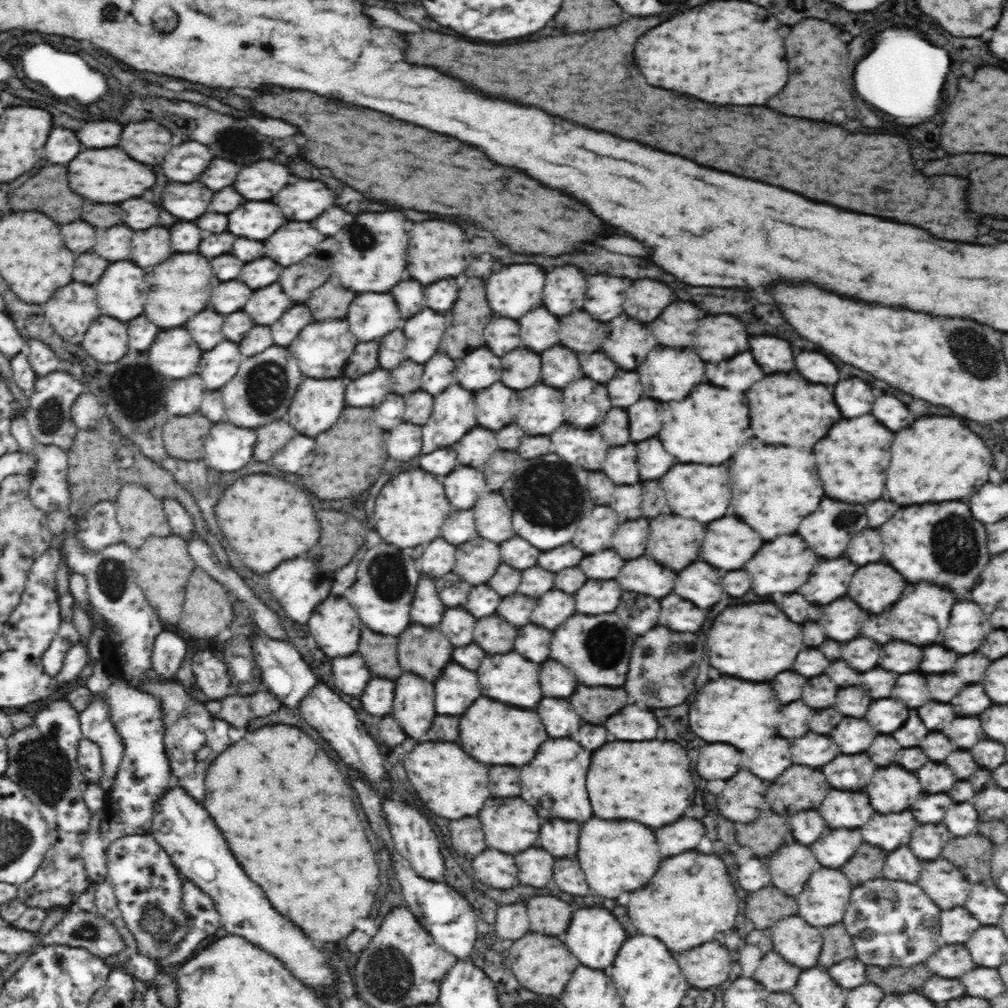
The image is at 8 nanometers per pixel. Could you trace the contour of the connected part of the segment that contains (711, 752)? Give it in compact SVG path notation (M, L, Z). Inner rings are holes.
M708 744L700 748L696 760L696 772L704 780L728 780L740 766L740 752L728 744Z

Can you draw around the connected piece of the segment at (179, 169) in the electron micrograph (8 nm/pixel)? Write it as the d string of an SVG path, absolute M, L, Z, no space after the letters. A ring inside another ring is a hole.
M184 142L180 146L172 146L172 150L164 156L164 172L174 182L194 182L208 168L212 160L212 152L200 142Z

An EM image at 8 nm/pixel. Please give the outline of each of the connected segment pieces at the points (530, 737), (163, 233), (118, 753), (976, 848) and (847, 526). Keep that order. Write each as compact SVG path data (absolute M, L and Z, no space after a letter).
M480 696L462 716L460 716L460 746L484 764L510 764L524 766L532 762L542 742L548 740L540 716L530 710L520 710L504 706L502 702L492 702Z
M148 228L144 232L136 232L132 238L132 262L140 268L156 266L172 254L170 232L166 228Z
M94 699L86 710L81 710L78 714L82 738L100 747L102 776L99 785L109 792L123 758L124 743L116 731L116 726L108 719L107 706L100 699Z
M984 836L954 838L944 846L942 856L952 861L970 882L984 882L990 878L992 842Z
M824 498L818 510L802 520L798 532L812 546L816 554L824 558L840 558L846 552L846 546L852 540L852 536L866 526L868 526L868 520L862 504L846 504L846 502L836 502L832 498Z

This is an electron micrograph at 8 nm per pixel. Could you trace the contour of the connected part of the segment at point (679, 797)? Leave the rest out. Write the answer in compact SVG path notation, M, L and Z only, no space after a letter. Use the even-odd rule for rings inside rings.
M608 742L592 754L588 794L594 816L636 820L652 828L676 822L694 798L694 778L686 750L676 742Z

